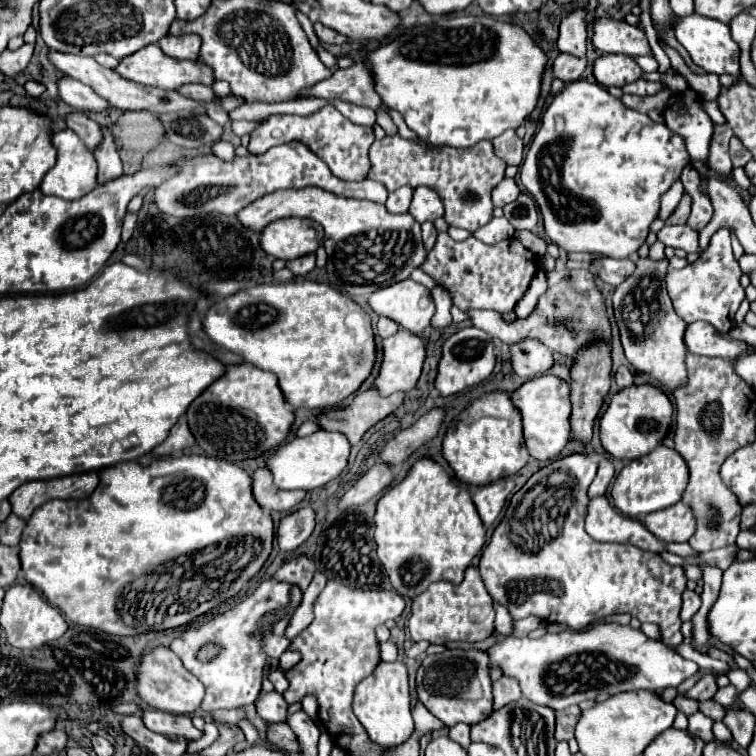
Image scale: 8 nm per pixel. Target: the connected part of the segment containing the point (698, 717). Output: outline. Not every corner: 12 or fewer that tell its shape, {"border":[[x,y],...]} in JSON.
{"border":[[701,713],[689,717],[689,733],[703,743],[717,741],[713,719]]}

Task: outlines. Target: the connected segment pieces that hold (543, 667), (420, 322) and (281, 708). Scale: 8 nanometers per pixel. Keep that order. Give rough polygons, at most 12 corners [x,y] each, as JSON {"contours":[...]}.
{"contours":[[[599,623],[485,653],[553,711],[663,691],[699,671],[641,629]],[[413,279],[375,291],[369,307],[411,333],[435,315],[431,291]],[[261,691],[257,715],[267,723],[287,719],[287,703],[277,691]]]}

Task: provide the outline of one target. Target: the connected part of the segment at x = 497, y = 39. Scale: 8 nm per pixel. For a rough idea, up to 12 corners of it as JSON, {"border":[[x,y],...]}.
{"border":[[489,15],[441,17],[369,55],[423,141],[517,129],[547,55]]}

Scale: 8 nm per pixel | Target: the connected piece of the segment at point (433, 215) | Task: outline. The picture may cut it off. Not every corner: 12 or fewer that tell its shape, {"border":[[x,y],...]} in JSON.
{"border":[[417,187],[409,213],[415,221],[443,217],[443,203],[431,187]]}

